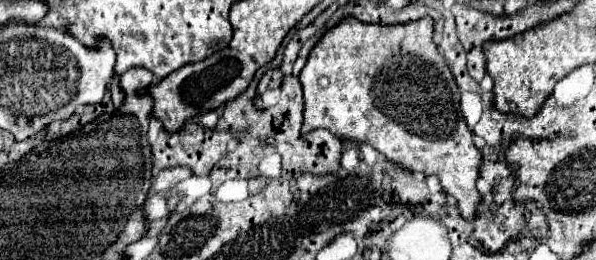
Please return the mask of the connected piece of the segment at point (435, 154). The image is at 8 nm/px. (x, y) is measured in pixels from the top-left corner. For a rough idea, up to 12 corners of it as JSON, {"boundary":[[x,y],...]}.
{"boundary":[[345,19],[301,71],[303,133],[435,175],[475,219],[481,151],[433,19]]}

